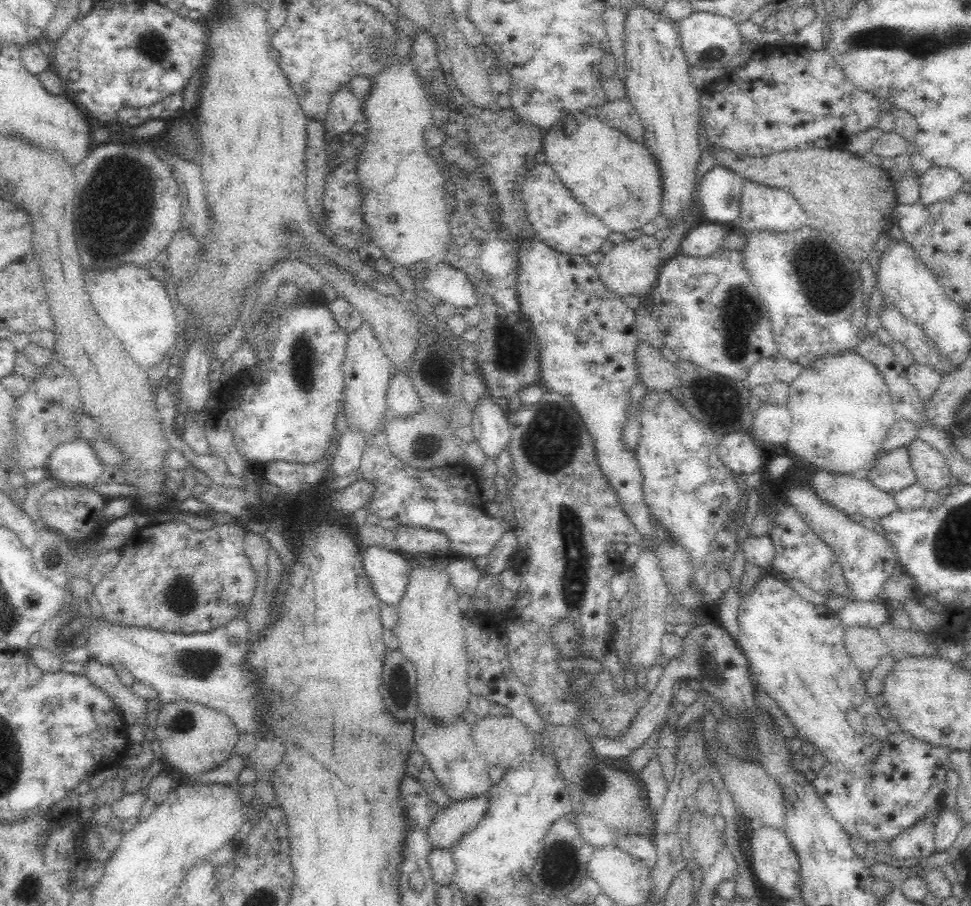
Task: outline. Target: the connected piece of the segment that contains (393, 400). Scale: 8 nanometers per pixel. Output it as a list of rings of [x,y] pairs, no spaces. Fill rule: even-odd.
[[[396,367],[391,374],[386,392],[388,411],[401,418],[422,412],[418,393],[406,372]]]

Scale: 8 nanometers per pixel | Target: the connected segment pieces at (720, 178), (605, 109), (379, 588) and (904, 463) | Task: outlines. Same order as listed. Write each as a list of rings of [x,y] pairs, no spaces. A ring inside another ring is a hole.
[[[718,164],[708,170],[698,185],[701,220],[731,225],[739,216],[742,189],[743,180],[736,170]]]
[[[628,98],[616,101],[607,99],[593,110],[596,117],[606,126],[618,129],[626,138],[643,143],[644,127]]]
[[[369,546],[364,548],[363,570],[369,577],[372,589],[379,603],[386,606],[396,606],[400,603],[404,592],[406,591],[410,572],[412,570],[411,557],[403,555],[399,551],[386,550],[379,546]]]
[[[909,445],[888,450],[880,456],[867,474],[876,488],[895,493],[917,482],[917,474],[910,462]]]

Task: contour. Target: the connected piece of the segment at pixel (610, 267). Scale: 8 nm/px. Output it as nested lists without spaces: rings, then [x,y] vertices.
[[[640,234],[635,238],[625,238],[616,241],[610,251],[603,254],[600,262],[595,266],[600,281],[606,289],[624,298],[639,298],[640,301],[647,301],[648,294],[657,281],[659,270],[664,262],[660,256],[661,235]]]

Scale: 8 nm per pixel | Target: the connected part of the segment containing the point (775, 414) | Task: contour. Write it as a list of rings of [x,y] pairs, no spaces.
[[[764,403],[754,412],[752,435],[765,445],[771,443],[785,445],[791,429],[791,412],[787,405],[769,405]]]

